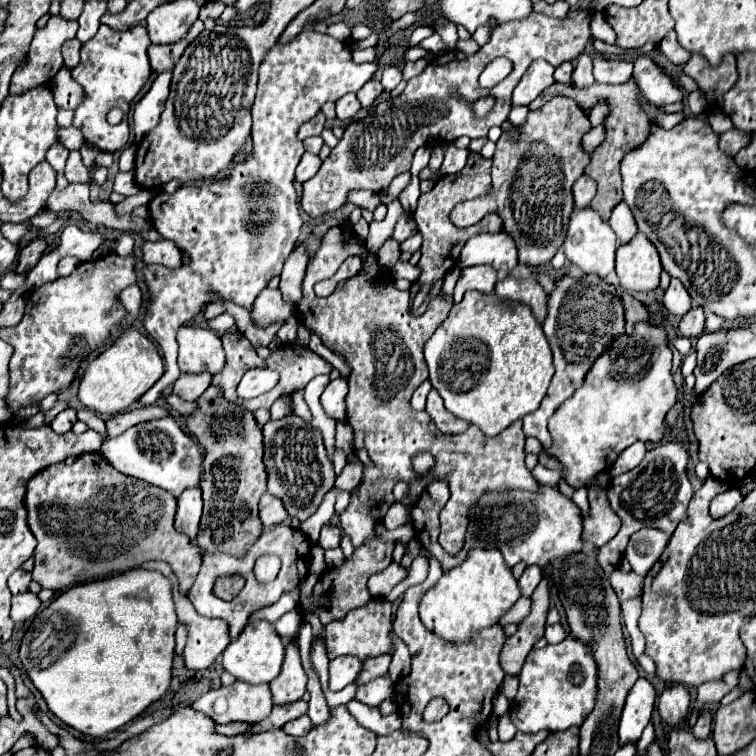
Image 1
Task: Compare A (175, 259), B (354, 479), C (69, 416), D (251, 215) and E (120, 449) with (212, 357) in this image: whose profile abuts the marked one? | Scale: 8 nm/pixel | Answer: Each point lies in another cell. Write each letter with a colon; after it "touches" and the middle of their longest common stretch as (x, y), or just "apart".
A: apart
B: apart
C: apart
D: touches (178, 346)
E: apart

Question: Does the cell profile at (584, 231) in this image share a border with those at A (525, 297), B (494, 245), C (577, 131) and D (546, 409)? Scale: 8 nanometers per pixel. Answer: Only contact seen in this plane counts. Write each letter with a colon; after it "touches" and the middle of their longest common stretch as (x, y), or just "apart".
A: apart
B: apart
C: touches (567, 229)
D: touches (595, 274)

